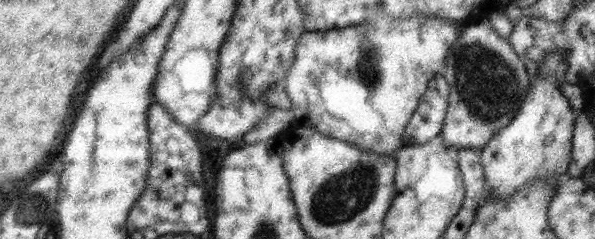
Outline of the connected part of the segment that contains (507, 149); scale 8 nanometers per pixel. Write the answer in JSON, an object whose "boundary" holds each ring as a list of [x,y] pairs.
{"boundary":[[[549,50],[538,65],[540,75],[536,75],[536,83],[527,90],[516,116],[478,151],[486,177],[487,197],[509,198],[532,179],[567,174],[576,110],[558,89],[558,84],[565,82],[568,68],[565,50]]]}

